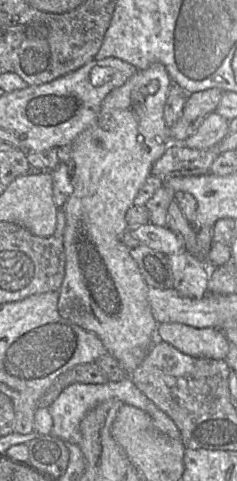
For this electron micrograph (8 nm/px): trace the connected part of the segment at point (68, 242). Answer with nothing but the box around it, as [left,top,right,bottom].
[58,63,173,378]

